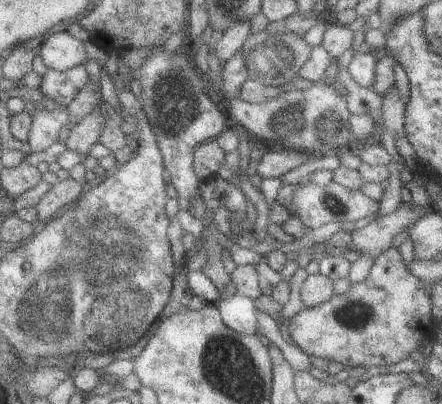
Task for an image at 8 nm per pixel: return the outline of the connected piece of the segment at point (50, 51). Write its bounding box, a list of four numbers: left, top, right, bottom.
[38,32,87,71]

